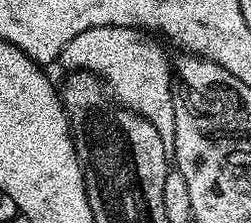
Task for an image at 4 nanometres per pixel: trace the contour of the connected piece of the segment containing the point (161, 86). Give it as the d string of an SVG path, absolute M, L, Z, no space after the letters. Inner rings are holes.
M135 26L87 28L87 32L79 32L79 36L63 48L59 62L66 66L66 71L88 72L100 78L116 101L148 120L151 128L159 132L163 148L169 152L175 144L175 74L164 48L149 38L152 37L146 31Z

